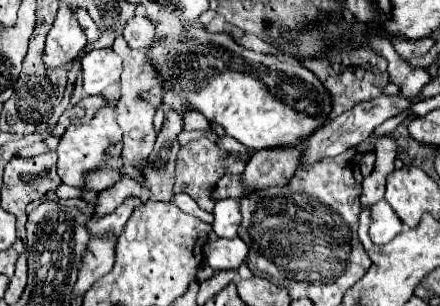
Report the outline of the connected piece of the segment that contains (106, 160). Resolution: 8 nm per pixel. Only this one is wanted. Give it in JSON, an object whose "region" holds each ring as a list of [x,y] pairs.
{"region":[[[110,85],[106,89],[106,93],[102,93],[110,103],[106,109],[102,109],[100,113],[94,115],[94,119],[86,125],[70,125],[66,129],[66,133],[60,139],[58,145],[58,175],[62,179],[62,183],[72,185],[72,187],[82,187],[82,175],[86,175],[86,171],[94,171],[98,167],[118,167],[122,169],[124,161],[122,155],[114,157],[108,153],[110,147],[114,147],[114,143],[122,143],[122,129],[116,125],[114,119],[114,103],[120,95],[120,85]]]}

